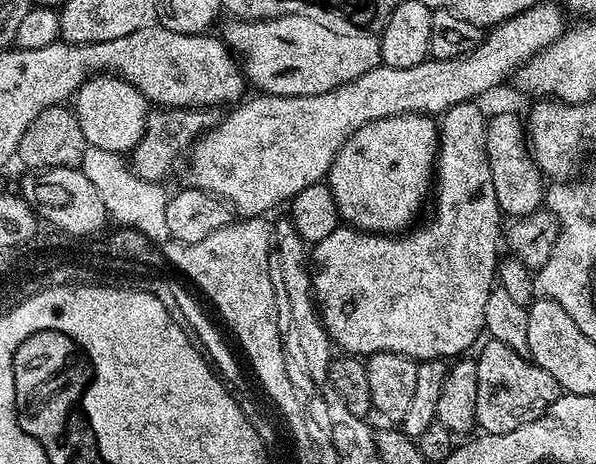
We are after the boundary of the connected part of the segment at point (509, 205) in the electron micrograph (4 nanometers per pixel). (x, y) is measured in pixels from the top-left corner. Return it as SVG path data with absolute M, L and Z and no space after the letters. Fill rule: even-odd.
M511 112L492 115L487 121L487 153L500 213L507 218L518 218L540 211L545 204L545 177L535 164L524 121Z

